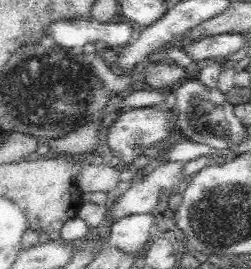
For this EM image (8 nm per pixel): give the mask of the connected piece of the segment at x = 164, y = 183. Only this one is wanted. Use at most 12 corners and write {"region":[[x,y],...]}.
{"region":[[180,161],[134,179],[107,207],[111,225],[125,216],[151,214],[161,191],[183,186]]}

